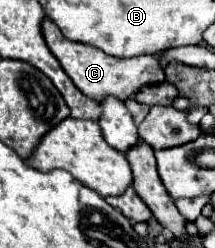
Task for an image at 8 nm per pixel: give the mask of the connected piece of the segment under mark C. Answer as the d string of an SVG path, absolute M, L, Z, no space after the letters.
M44 19L42 29L44 29L44 39L46 39L50 51L60 61L64 71L70 75L74 85L86 97L94 99L96 103L102 103L108 95L112 95L112 97L116 97L120 101L134 99L134 95L142 87L158 85L158 83L166 81L160 59L154 57L154 55L142 55L142 57L132 57L132 59L116 59L116 57L110 57L110 55L102 53L100 49L92 49L90 45L76 45L74 41L66 41L66 37L62 37L60 29L48 19Z

